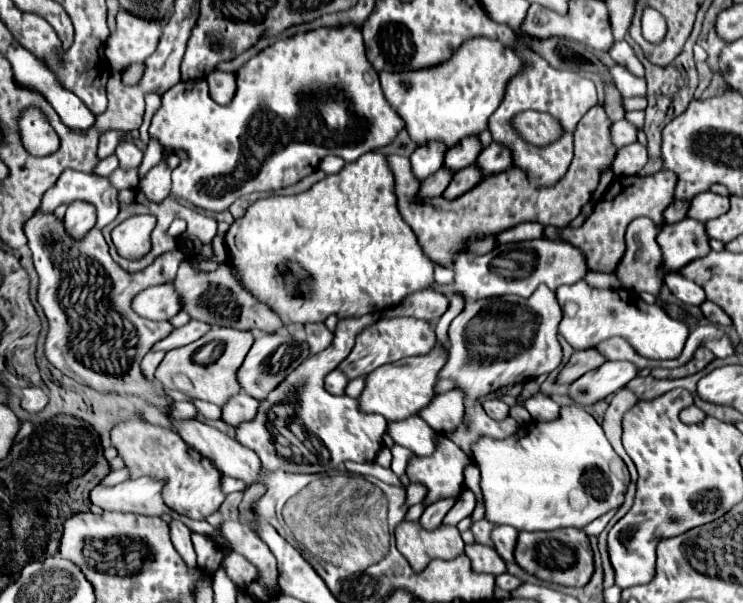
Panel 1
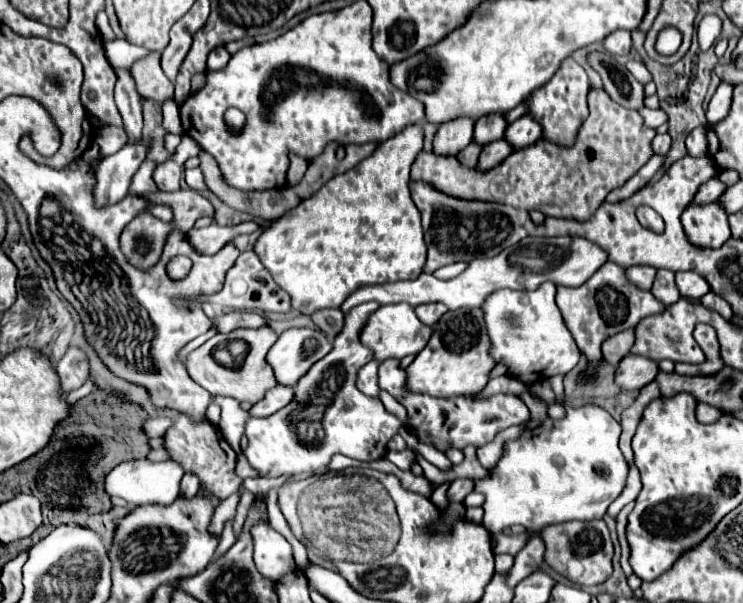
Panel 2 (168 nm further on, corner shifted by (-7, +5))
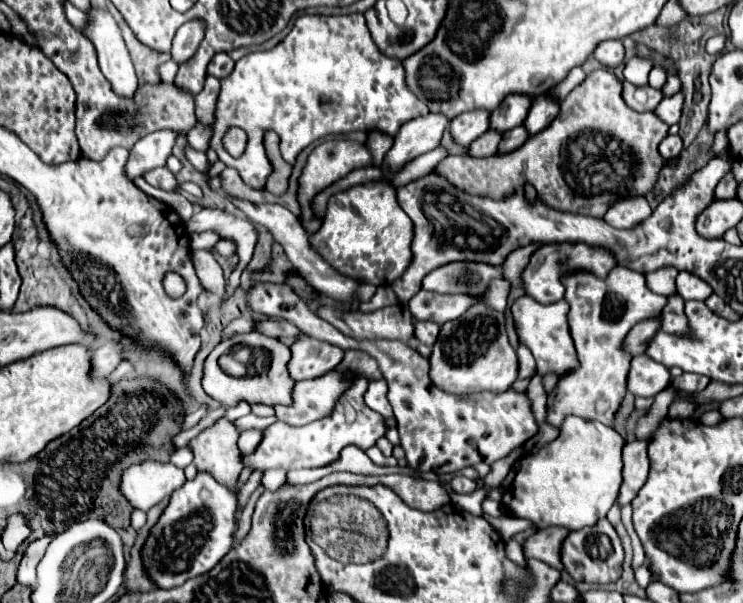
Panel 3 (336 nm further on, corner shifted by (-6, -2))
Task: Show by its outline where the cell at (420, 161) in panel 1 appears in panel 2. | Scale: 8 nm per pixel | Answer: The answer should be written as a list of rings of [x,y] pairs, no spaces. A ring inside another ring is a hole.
[[[467,117],[447,121],[439,125],[435,137],[433,137],[433,151],[435,153],[451,153],[457,155],[461,149],[465,149],[471,143],[473,137],[473,123]]]

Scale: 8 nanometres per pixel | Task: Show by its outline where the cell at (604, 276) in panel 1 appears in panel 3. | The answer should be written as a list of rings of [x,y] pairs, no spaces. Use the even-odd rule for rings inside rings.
[[[662,266],[662,268],[646,274],[646,284],[648,284],[648,288],[650,288],[652,292],[656,292],[656,294],[672,296],[672,294],[676,294],[676,288],[674,288],[676,274],[678,274],[676,268],[672,268],[672,266]]]

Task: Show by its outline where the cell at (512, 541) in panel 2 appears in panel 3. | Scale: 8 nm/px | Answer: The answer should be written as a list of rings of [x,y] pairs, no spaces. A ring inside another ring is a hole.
[[[542,528],[542,530],[538,530],[524,544],[526,556],[542,560],[542,562],[562,570],[560,548],[562,548],[562,540],[566,540],[568,534],[570,534],[568,528]]]

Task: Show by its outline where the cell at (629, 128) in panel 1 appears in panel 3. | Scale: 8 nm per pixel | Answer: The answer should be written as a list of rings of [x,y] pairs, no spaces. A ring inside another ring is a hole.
[[[676,92],[674,96],[664,98],[658,108],[654,110],[666,124],[678,124],[680,116],[682,116],[682,92]]]

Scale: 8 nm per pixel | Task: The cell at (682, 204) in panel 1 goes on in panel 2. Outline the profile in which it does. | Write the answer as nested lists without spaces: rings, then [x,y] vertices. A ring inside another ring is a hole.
[[[715,177],[715,179],[711,179],[711,181],[707,181],[707,183],[703,183],[703,185],[699,187],[699,191],[697,191],[695,197],[693,197],[693,203],[695,203],[695,205],[713,203],[723,191],[725,191],[725,185]]]

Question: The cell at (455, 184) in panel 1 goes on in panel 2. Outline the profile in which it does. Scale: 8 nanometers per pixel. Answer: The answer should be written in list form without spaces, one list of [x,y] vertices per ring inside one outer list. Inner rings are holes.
[[[499,139],[499,141],[493,141],[489,145],[483,147],[481,155],[479,155],[479,161],[477,161],[477,167],[481,171],[487,171],[487,169],[493,169],[495,165],[499,165],[513,149],[509,147],[509,143],[505,139]]]

